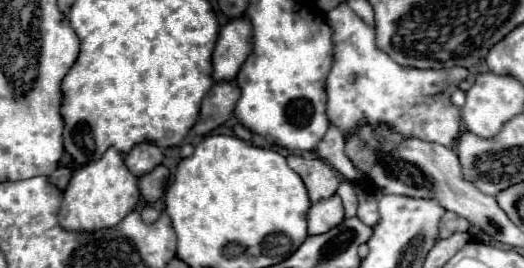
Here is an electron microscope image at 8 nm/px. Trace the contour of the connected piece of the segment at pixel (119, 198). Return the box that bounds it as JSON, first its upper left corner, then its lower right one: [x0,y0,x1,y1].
[59,149,137,231]

